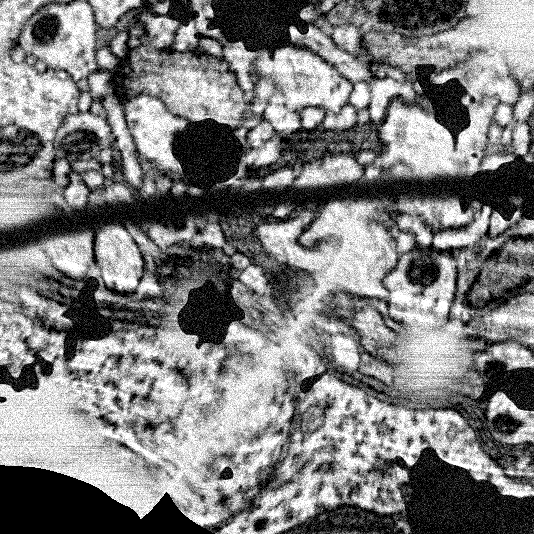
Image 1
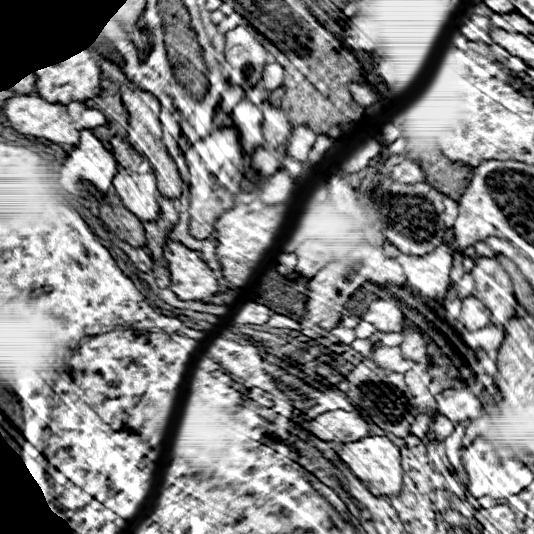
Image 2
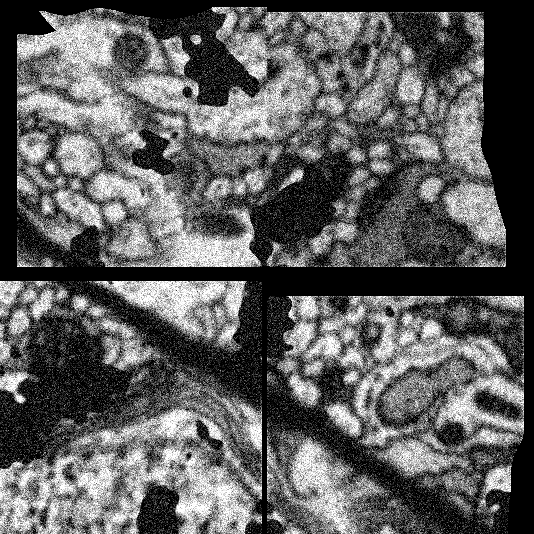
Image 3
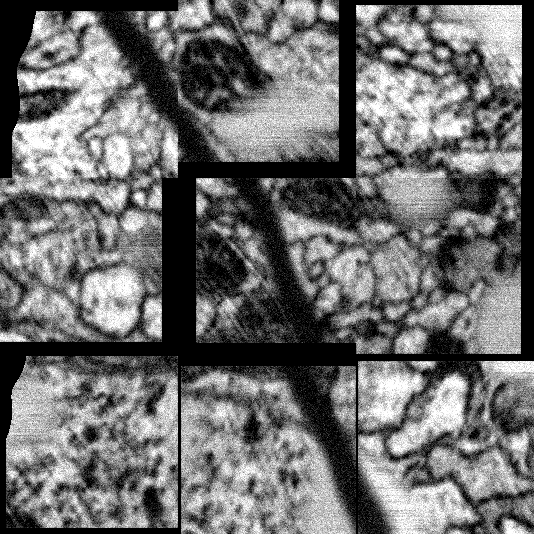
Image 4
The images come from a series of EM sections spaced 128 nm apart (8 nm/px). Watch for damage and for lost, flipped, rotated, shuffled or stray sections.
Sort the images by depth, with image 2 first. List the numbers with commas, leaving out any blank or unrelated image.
2, 4, 3, 1

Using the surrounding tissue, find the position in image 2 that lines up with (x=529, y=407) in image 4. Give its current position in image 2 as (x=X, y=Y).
(x=176, y=67)

